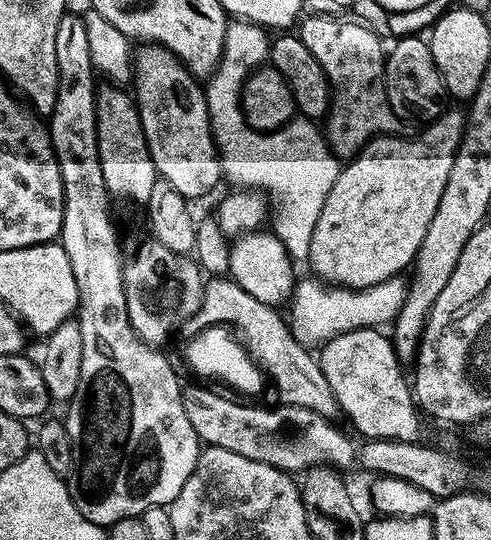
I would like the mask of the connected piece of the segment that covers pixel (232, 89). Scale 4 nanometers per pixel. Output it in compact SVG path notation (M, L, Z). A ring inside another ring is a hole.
M229 20L226 27L226 43L222 47L222 59L218 63L218 67L212 73L212 76L206 81L206 96L208 98L208 122L212 125L212 137L216 140L216 151L220 155L220 171L225 182L229 181L229 186L243 187L246 189L258 189L263 191L270 198L270 225L274 230L277 239L286 247L286 251L291 255L293 262L307 262L308 252L310 251L310 239L314 239L314 226L318 224L318 215L322 215L322 203L326 203L326 195L330 195L330 187L334 187L334 179L338 179L342 168L341 158L333 153L332 148L328 146L325 134L316 130L317 122L312 119L293 119L287 125L282 126L272 132L260 132L254 130L248 125L244 112L241 109L241 93L247 79L251 76L253 70L259 69L269 60L270 57L270 33L269 30L263 29L261 25L255 25L249 21Z

